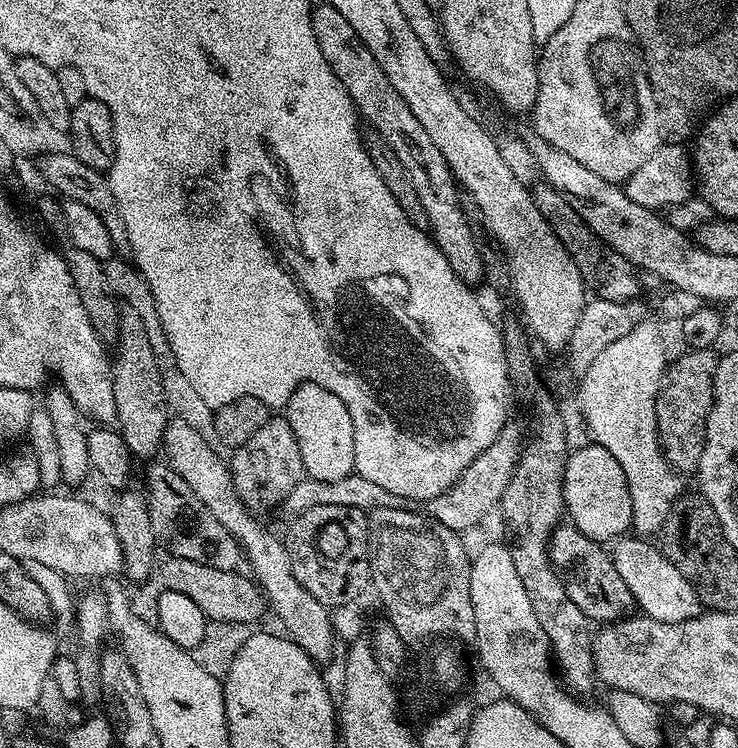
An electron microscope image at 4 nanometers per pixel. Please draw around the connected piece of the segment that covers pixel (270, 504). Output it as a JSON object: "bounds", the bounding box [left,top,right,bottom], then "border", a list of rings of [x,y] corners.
{"bounds":[230,414,306,508],"border":[[[276,414],[268,419],[266,426],[258,430],[241,448],[235,449],[230,456],[232,481],[244,507],[277,508],[283,505],[285,498],[298,486],[298,482],[306,479],[302,466],[302,454],[298,454],[298,442],[294,438],[294,430],[290,430],[283,415]]]}

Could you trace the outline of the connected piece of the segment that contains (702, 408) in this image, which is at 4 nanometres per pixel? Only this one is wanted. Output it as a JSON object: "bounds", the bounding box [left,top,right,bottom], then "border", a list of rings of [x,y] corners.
{"bounds":[656,347,718,474],"border":[[[715,347],[684,350],[664,370],[656,399],[656,425],[660,449],[668,465],[681,474],[695,473],[700,466],[706,442],[706,422],[712,409],[712,373],[716,370],[718,352]]]}

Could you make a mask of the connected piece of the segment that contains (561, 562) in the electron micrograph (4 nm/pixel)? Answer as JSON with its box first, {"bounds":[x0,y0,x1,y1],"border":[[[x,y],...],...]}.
{"bounds":[548,522,634,622],"border":[[[571,522],[561,523],[559,528],[554,529],[552,540],[548,543],[548,557],[552,559],[552,565],[556,568],[556,573],[560,575],[560,581],[566,586],[566,594],[570,594],[570,602],[574,602],[574,606],[578,606],[578,610],[582,610],[582,614],[592,622],[596,622],[596,620],[615,622],[621,619],[627,613],[624,611],[628,607],[631,609],[634,604],[626,582],[622,582],[611,555],[606,548],[604,552],[604,548],[605,545],[601,541],[586,538],[586,534],[578,531]]]}

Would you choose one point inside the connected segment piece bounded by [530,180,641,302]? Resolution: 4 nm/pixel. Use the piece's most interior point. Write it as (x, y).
(613, 278)

